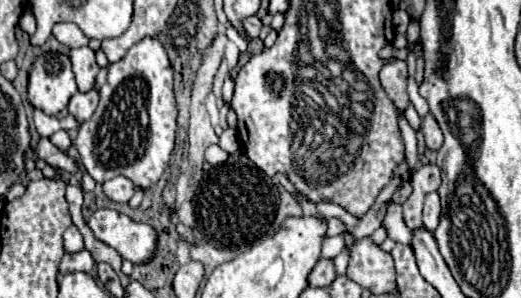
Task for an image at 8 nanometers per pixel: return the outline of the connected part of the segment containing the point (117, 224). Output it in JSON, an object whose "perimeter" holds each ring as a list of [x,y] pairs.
{"perimeter":[[[97,210],[89,218],[95,238],[133,264],[149,264],[157,252],[157,230],[115,210]]]}

